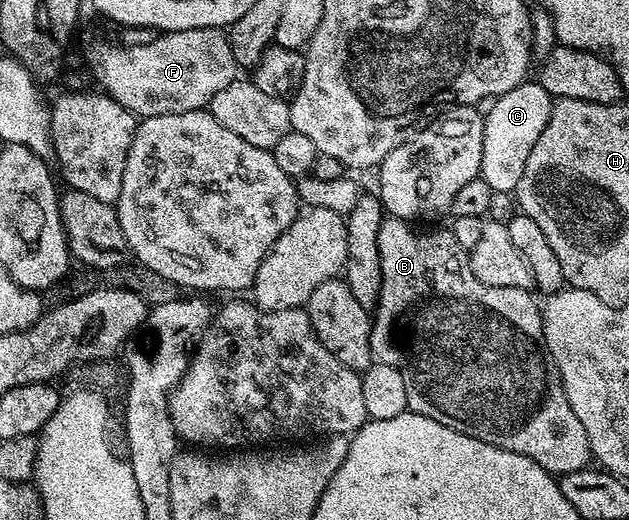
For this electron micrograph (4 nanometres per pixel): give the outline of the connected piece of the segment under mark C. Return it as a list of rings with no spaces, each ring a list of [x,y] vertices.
[[[534,80],[524,81],[491,103],[492,108],[484,116],[482,166],[479,177],[490,186],[493,193],[510,194],[515,191],[521,181],[530,150],[549,120],[553,103],[547,90]]]

